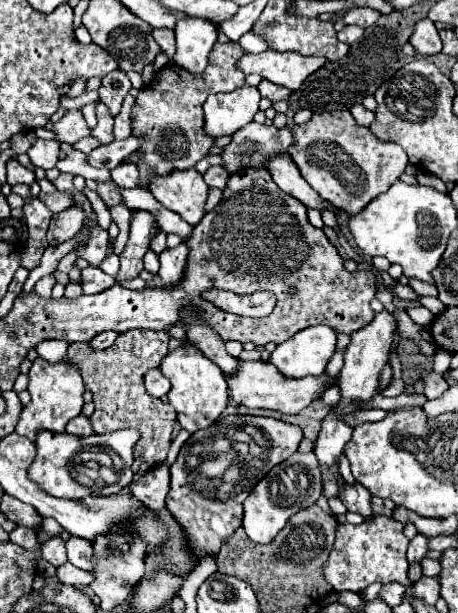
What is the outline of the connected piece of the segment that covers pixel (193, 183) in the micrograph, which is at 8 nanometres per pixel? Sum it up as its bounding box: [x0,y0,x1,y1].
[149,167,209,225]

